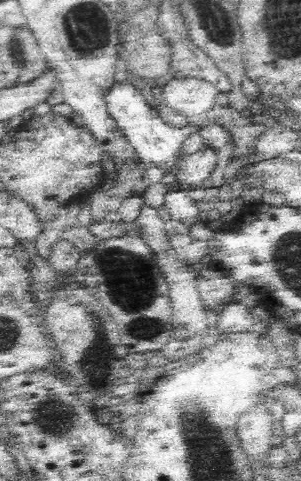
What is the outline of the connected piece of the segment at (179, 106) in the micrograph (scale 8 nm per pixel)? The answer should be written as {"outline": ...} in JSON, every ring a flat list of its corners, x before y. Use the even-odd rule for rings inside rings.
{"outline":[[169,76,163,80,164,103,182,115,202,115,216,103,218,88,202,79]]}

